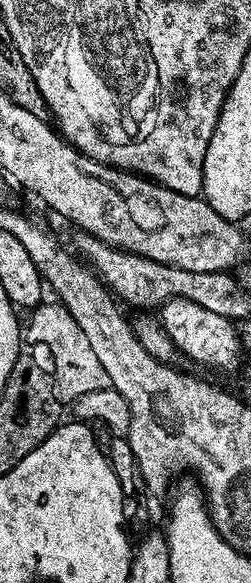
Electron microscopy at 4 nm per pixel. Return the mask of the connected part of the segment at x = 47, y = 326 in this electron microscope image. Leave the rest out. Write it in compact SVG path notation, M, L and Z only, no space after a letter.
M42 302L32 309L33 316L27 320L27 336L37 344L49 348L53 355L51 371L55 377L55 387L60 399L65 402L77 400L83 394L91 394L91 390L103 390L110 387L107 378L107 370L103 370L103 365L99 363L99 358L95 354L95 349L91 347L91 342L87 342L83 330L79 330L79 322L71 318L71 314L60 302Z

